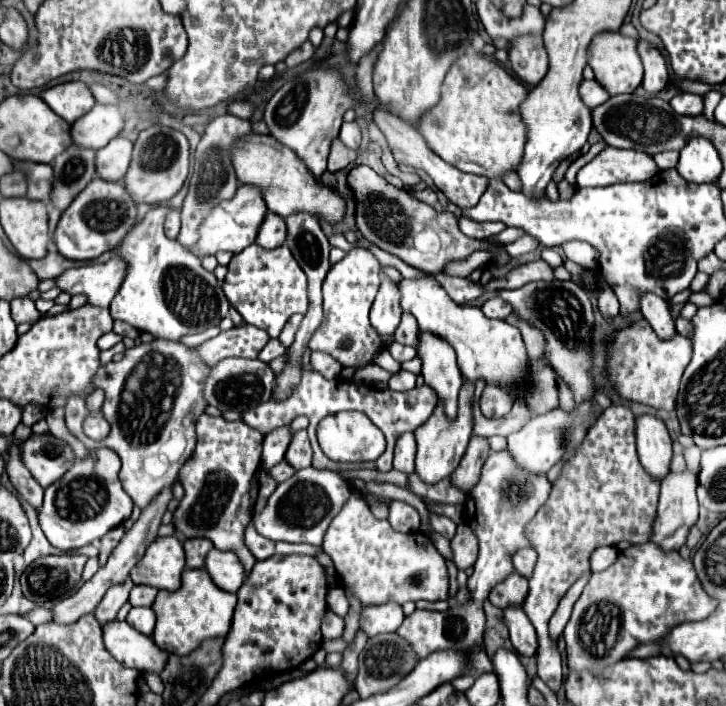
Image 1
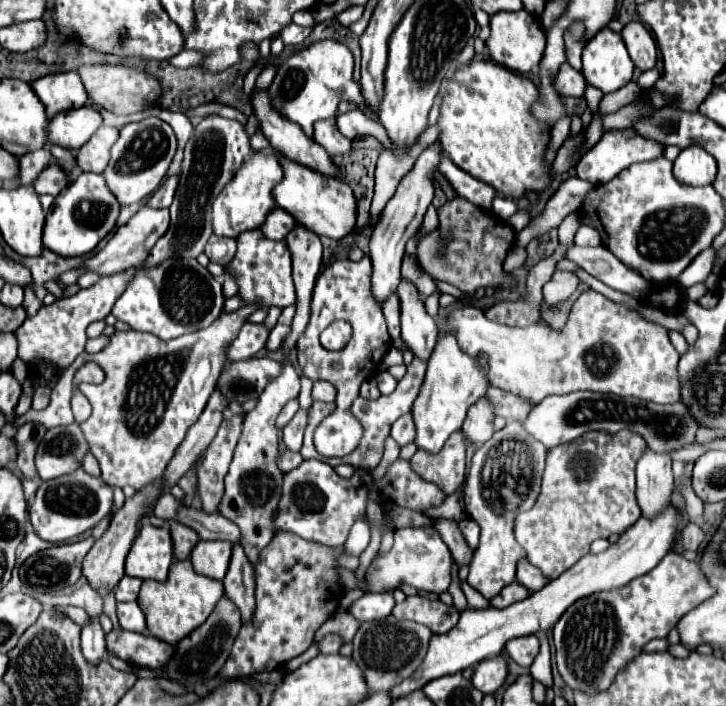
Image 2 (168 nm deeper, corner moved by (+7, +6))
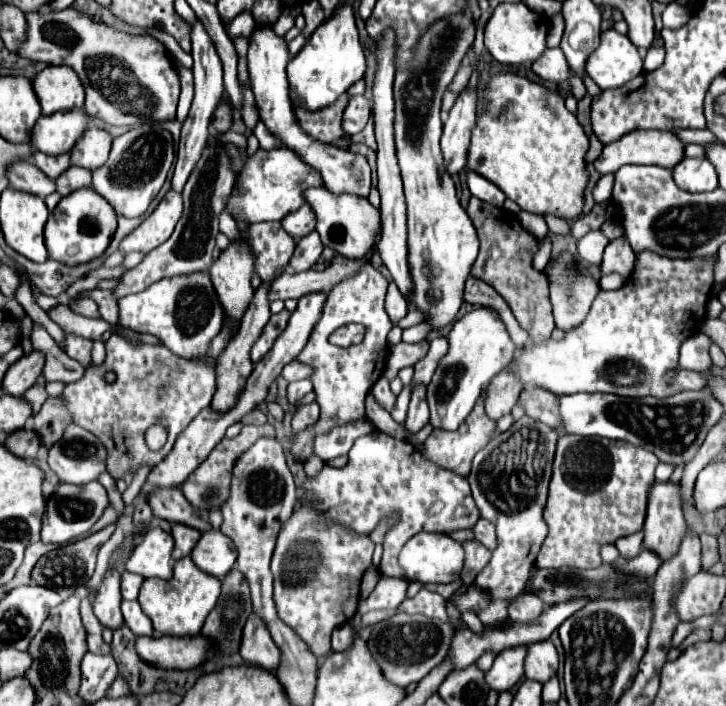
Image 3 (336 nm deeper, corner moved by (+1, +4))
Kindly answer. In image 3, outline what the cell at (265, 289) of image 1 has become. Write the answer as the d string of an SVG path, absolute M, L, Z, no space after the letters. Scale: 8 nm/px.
M280 222L252 224L246 230L246 242L254 254L254 272L262 282L282 276L296 248L296 242L282 232Z

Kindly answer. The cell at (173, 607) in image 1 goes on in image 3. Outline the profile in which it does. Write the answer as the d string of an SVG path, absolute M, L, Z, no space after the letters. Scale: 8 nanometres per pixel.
M190 556L182 558L174 566L172 580L144 580L138 602L146 616L152 620L154 630L168 636L196 636L202 630L206 616L218 602L222 582L206 572L200 572Z

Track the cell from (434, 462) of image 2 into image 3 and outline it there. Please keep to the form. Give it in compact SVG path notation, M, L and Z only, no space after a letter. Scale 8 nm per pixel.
M480 398L478 404L474 406L474 412L470 412L466 424L462 424L462 428L458 428L458 432L432 432L428 436L428 440L424 442L424 458L438 464L440 468L458 472L460 476L466 478L470 474L474 456L490 442L492 432L494 432L494 424L490 424L490 420L486 420L486 412L482 408L482 398Z

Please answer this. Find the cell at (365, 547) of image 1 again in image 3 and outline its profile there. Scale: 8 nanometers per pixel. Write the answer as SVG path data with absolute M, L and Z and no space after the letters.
M422 532L412 536L402 552L400 552L400 568L404 570L404 578L410 582L432 582L432 584L448 584L448 582L456 582L462 570L462 562L464 562L464 552L460 542L452 540L446 534L436 534L436 532Z

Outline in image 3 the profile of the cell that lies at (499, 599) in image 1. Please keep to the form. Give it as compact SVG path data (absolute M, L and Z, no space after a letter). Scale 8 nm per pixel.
M522 594L510 602L508 616L510 620L534 620L534 616L542 612L542 608L544 608L544 602L538 600L538 596Z

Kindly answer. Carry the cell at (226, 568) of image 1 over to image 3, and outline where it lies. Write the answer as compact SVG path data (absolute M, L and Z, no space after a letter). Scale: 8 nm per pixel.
M210 530L202 534L198 544L194 546L192 560L194 564L206 572L224 580L224 576L234 568L238 552L228 536L222 536L220 530Z

